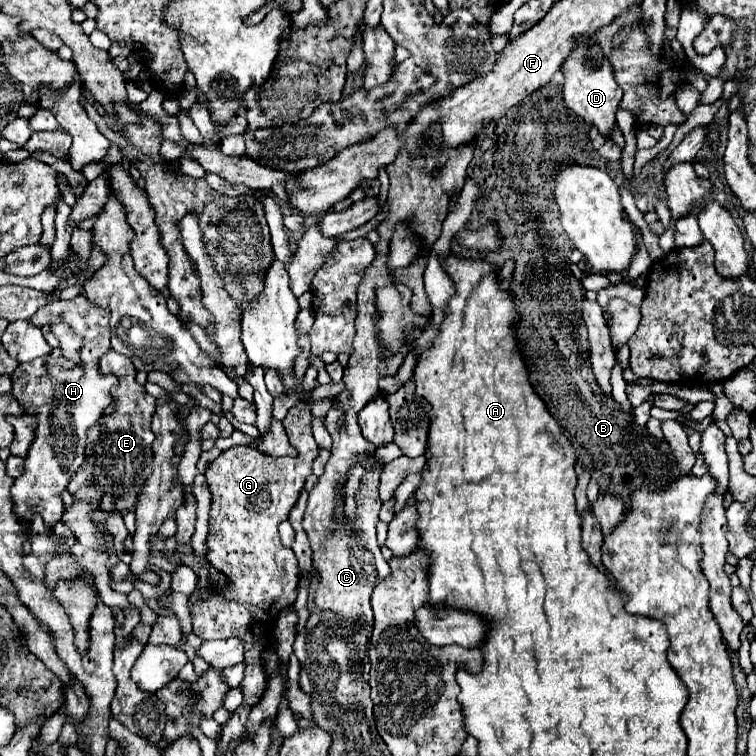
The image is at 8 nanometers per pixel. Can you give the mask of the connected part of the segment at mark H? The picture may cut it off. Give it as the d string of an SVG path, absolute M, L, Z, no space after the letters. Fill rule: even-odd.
M83 293L69 301L51 301L49 305L37 309L29 321L37 327L67 323L75 335L83 337L83 347L79 349L81 363L65 357L51 363L35 359L31 363L21 363L11 375L11 393L25 411L37 419L35 439L25 457L25 471L15 479L11 489L15 513L23 521L29 521L35 513L39 513L47 525L55 525L63 515L61 493L67 489L71 475L75 475L85 461L87 431L111 405L111 389L117 381L107 381L105 375L99 373L99 359L111 349L107 311L103 311L103 307L95 307L89 299L83 299Z

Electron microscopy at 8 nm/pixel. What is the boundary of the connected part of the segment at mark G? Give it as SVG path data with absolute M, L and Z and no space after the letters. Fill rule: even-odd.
M295 403L287 417L283 419L285 431L289 435L291 445L297 449L295 457L269 457L263 455L261 451L257 451L255 447L231 447L227 451L223 451L205 471L207 483L209 483L209 491L213 495L211 501L211 519L209 519L209 537L207 537L207 559L209 563L221 571L227 579L229 579L229 587L225 591L215 591L213 597L209 597L207 601L195 603L191 607L191 617L193 617L193 631L203 637L205 641L209 639L225 639L225 637L239 637L245 641L245 677L241 681L243 687L243 703L247 705L255 705L263 691L265 691L265 673L263 673L263 665L261 665L261 651L265 649L257 639L253 639L251 635L251 625L257 623L265 623L265 625L273 625L277 613L285 607L291 607L295 603L297 597L297 583L299 583L299 565L297 565L297 557L293 553L293 549L287 549L281 545L279 541L279 531L277 525L281 521L287 519L291 507L295 505L305 479L311 475L311 465L319 453L319 445L313 437L311 431L311 413L307 403Z

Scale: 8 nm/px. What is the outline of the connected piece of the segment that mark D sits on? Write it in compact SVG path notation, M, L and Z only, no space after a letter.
M579 41L579 45L573 49L573 53L567 57L567 61L563 63L563 99L565 105L577 113L587 125L597 127L603 137L611 137L611 131L617 129L617 119L615 113L619 109L621 103L621 87L615 83L613 77L613 67L609 61L605 61L599 69L591 69L589 67L589 43L587 41Z

